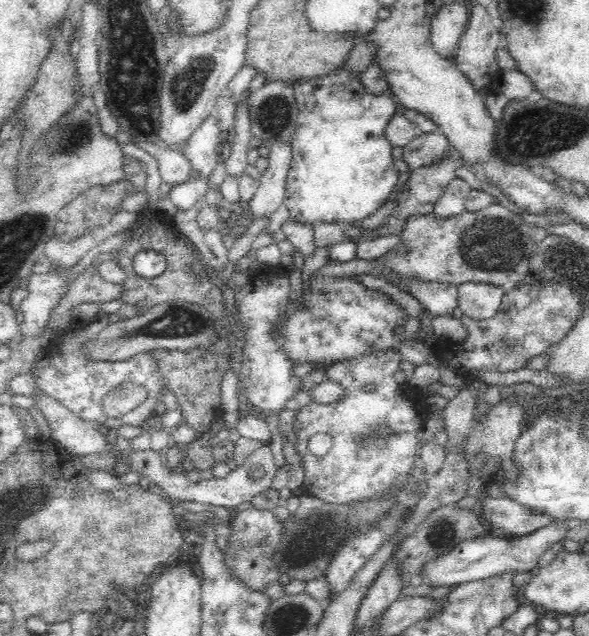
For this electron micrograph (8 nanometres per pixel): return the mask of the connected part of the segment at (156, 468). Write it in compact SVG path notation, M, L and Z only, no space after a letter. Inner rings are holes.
M262 446L255 450L250 456L243 460L241 466L233 468L226 478L212 478L211 480L201 480L192 482L189 478L180 474L176 470L164 466L160 457L151 450L134 451L127 454L125 462L128 463L129 469L139 473L144 482L153 482L159 487L163 487L168 493L169 500L177 499L180 501L191 501L201 504L210 504L216 507L224 507L227 510L235 510L243 502L251 501L255 496L266 493L273 484L273 477L276 475L278 468L274 461L274 456L269 446Z

